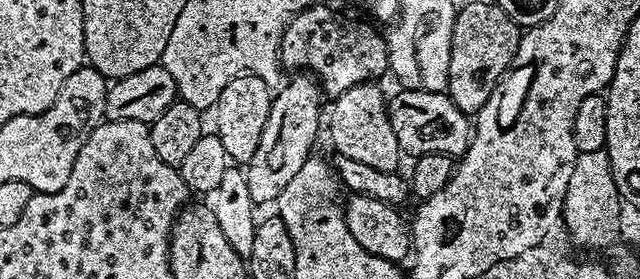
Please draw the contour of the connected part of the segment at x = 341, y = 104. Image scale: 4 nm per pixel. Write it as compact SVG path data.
M373 81L360 83L336 96L332 100L333 108L327 111L327 131L329 127L329 139L336 154L351 157L351 161L359 161L363 165L371 165L371 169L397 171L403 160L403 152L395 137L395 129L391 129L387 95L377 86Z

